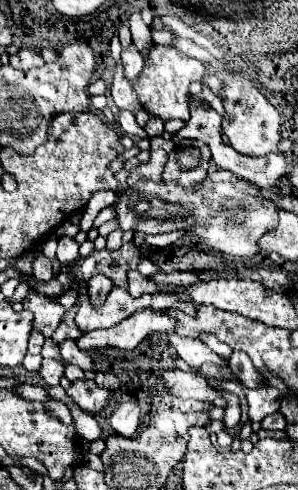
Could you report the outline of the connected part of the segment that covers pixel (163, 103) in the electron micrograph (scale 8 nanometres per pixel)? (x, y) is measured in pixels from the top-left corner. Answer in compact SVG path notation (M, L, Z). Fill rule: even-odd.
M154 45L150 49L150 57L144 65L144 71L140 79L134 83L134 89L138 93L140 103L144 109L148 109L152 115L160 117L164 123L170 119L190 119L188 113L188 85L192 81L202 81L204 77L204 65L198 59L192 59L184 53L180 53L174 47Z

